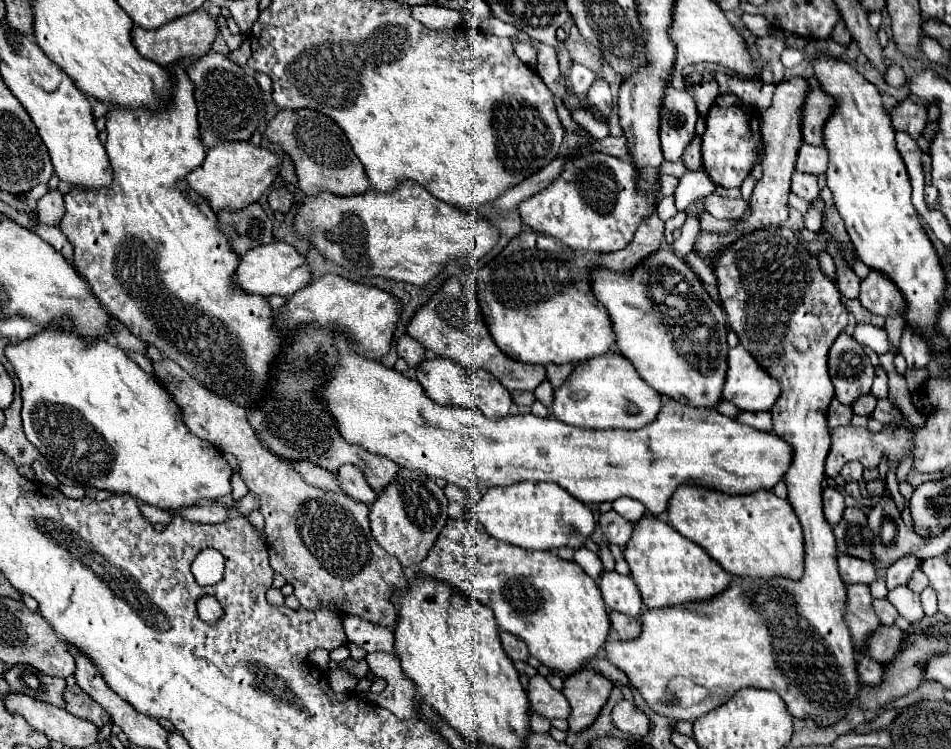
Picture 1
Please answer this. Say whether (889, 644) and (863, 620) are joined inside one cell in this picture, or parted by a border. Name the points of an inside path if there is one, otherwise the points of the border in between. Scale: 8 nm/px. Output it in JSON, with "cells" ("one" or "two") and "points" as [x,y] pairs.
{"cells":"two","points":[[862,648],[864,645],[864,641],[868,639],[868,637],[882,625]]}

